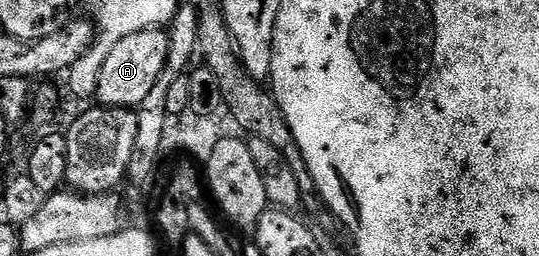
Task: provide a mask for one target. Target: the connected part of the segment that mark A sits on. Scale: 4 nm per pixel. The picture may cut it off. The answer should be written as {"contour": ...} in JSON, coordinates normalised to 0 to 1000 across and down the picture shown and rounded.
{"contour":[[[295,109],[232,141],[206,191],[202,219],[195,219],[195,250],[187,250],[182,395],[193,414],[256,422],[310,258],[310,156],[312,137]]]}

